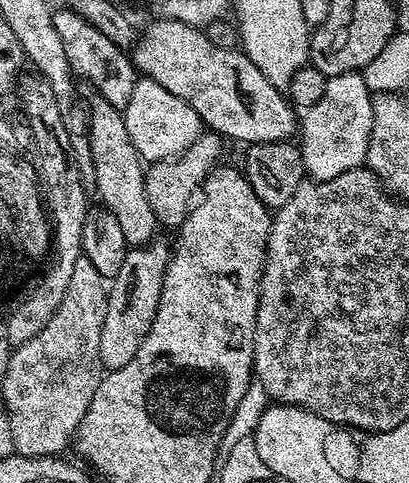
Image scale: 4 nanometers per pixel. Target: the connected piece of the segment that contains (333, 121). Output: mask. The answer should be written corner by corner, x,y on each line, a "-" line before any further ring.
363,72
347,73
329,77
326,83
326,92
322,94
322,100
319,103
314,103
314,107
303,110
298,121
298,148
302,155
305,174
311,180
334,179
334,175
342,175
342,171
354,171
367,162
368,144
374,123
373,96
374,93
368,89
364,82

